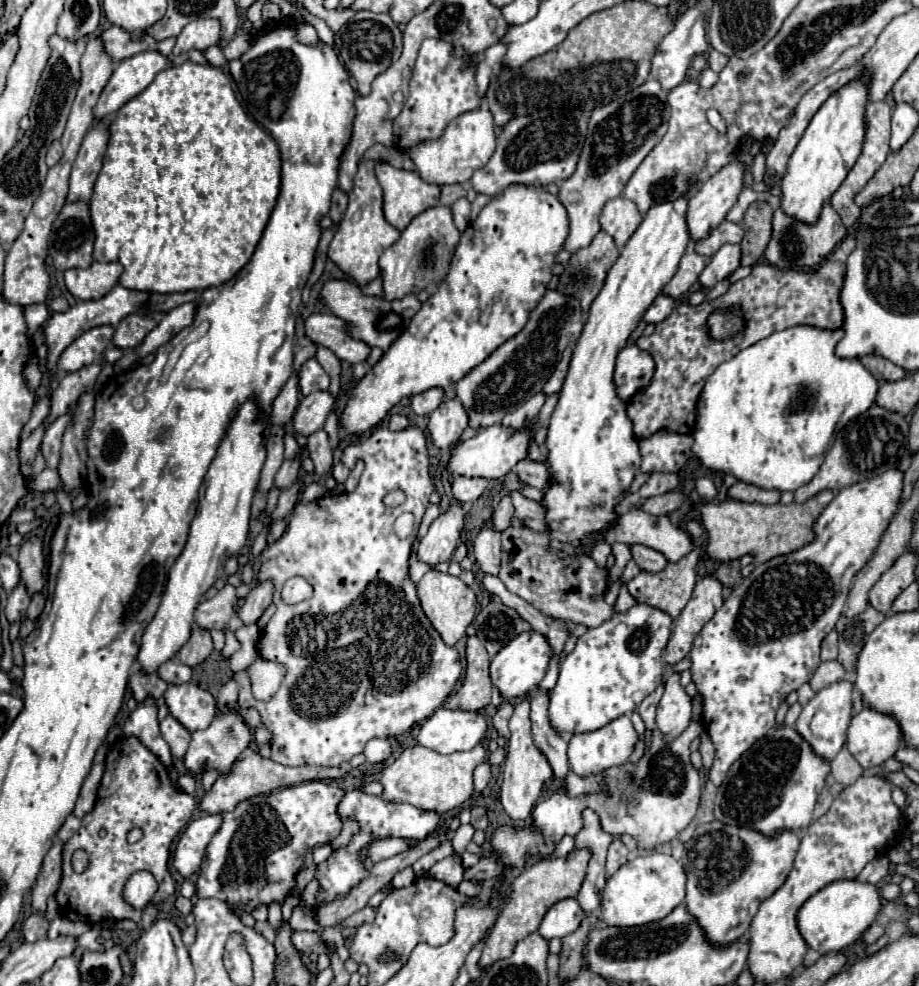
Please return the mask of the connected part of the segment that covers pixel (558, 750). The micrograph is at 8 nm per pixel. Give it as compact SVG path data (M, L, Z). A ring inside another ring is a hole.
M535 688L527 694L527 700L531 704L531 736L537 748L545 754L549 766L553 768L553 776L565 784L565 776L569 772L569 762L567 762L567 742L551 728L549 724L549 714L547 714L547 704L549 704L549 694L543 688Z

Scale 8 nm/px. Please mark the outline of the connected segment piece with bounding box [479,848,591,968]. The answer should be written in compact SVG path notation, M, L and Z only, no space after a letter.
M575 848L571 854L563 856L563 858L549 858L543 862L537 862L533 866L527 866L527 870L523 870L511 884L511 892L495 920L495 926L487 938L487 944L483 948L481 954L481 968L487 968L491 964L495 964L497 960L505 960L513 954L513 948L519 940L523 940L525 936L529 936L531 932L535 932L545 916L545 912L559 900L569 898L569 896L577 896L583 878L585 878L585 870L587 870L587 862L589 862L589 850L579 850Z

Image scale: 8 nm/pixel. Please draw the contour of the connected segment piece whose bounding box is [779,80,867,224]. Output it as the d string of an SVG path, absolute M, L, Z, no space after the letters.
M855 80L835 92L813 116L795 152L789 158L787 172L781 178L781 210L803 224L815 224L819 220L823 204L841 186L853 164L857 162L865 136L865 106L867 106L867 82Z

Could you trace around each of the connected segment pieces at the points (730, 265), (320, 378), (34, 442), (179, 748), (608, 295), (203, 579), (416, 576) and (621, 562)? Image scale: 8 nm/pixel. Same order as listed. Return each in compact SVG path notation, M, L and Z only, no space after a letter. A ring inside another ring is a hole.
M725 244L721 246L711 262L705 266L705 270L701 272L701 278L699 282L705 286L705 288L713 288L717 282L725 280L733 270L739 268L739 262L741 260L741 246L739 244Z
M315 358L303 364L301 374L299 374L299 388L301 388L303 396L329 390L329 384L331 384L329 374L319 366L319 362Z
M39 426L29 438L21 440L21 444L19 444L19 458L21 458L21 462L33 462L35 460L35 452L37 452L37 448L41 444L43 432L45 432L45 428Z
M167 716L163 722L161 722L161 736L163 740L169 744L171 748L171 754L177 756L177 758L183 758L187 748L189 748L189 740L191 740L191 734L187 728L183 728L173 716Z
M687 196L675 202L657 204L645 214L641 226L609 270L603 290L589 308L545 440L551 478L541 506L545 508L549 550L559 550L567 556L591 556L605 528L617 524L619 514L615 508L629 494L641 466L639 444L633 436L625 402L617 396L613 382L615 358L621 348L625 348L627 338L637 328L645 310L679 266L689 244L685 208Z
M247 400L237 416L231 420L219 448L213 458L209 472L199 490L197 512L191 522L189 540L175 560L169 572L169 582L163 592L163 602L147 626L139 650L139 662L143 672L155 672L163 662L173 658L177 650L189 640L193 628L193 610L199 604L201 596L213 586L217 578L223 576L225 560L237 554L249 532L251 502L259 486L261 468L265 462L265 444L271 428L269 412L265 412L255 400Z
M413 556L413 562L411 562L411 566L409 566L409 576L411 576L411 580L413 580L413 584L417 586L419 584L419 580L423 578L423 574L427 572L427 564L423 564L423 562L419 562L415 556Z
M615 543L613 546L613 556L615 556L615 564L609 571L611 583L614 584L619 579L619 574L623 572L625 564L632 559L630 546L623 543Z

